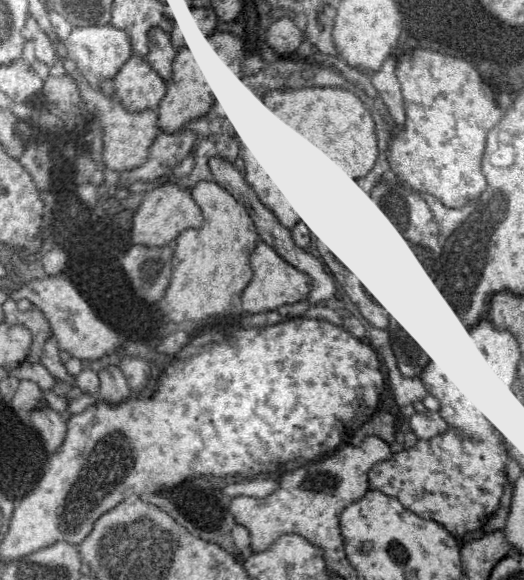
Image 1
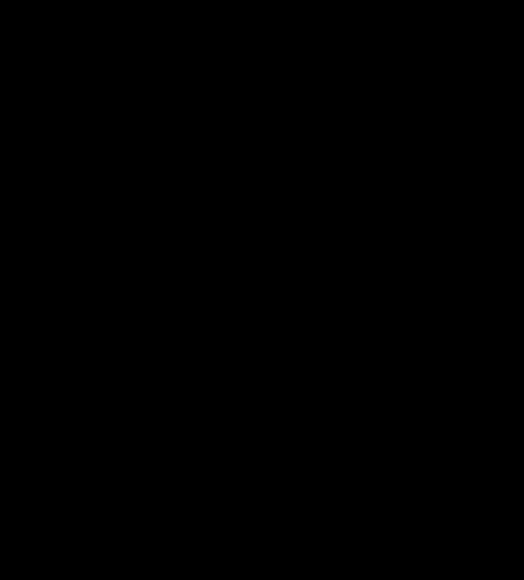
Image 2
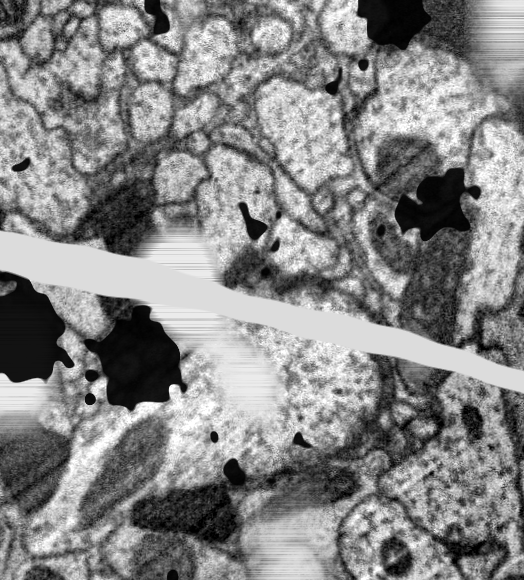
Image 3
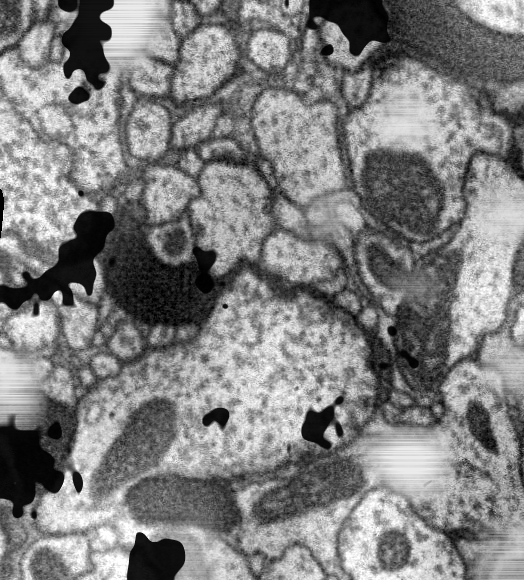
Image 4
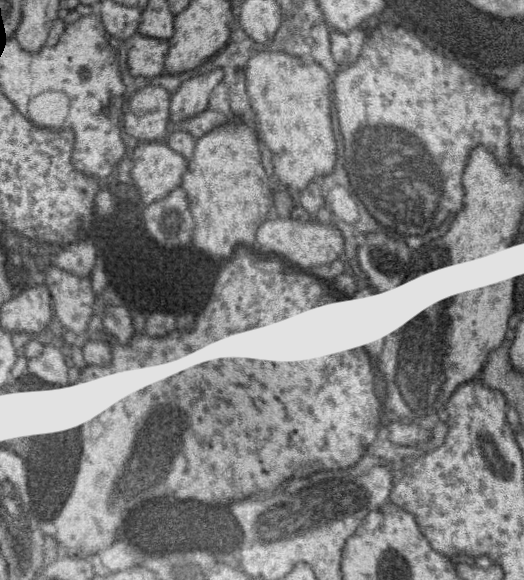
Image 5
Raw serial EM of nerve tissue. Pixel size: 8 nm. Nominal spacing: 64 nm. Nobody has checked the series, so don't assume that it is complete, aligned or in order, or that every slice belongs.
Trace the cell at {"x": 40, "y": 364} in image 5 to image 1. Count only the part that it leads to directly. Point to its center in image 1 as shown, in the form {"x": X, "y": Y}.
{"x": 50, "y": 425}

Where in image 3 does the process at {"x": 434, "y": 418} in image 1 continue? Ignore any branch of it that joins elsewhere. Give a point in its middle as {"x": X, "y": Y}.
{"x": 425, "y": 429}

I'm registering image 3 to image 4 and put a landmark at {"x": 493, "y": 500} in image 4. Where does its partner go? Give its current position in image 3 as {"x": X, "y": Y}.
{"x": 488, "y": 516}

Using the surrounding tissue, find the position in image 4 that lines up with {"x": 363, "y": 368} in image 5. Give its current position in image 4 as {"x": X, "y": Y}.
{"x": 356, "y": 343}

